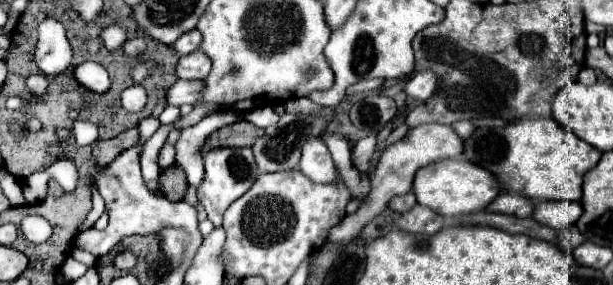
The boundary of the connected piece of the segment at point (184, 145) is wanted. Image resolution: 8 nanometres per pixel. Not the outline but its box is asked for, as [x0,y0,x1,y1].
[176,111,244,187]

